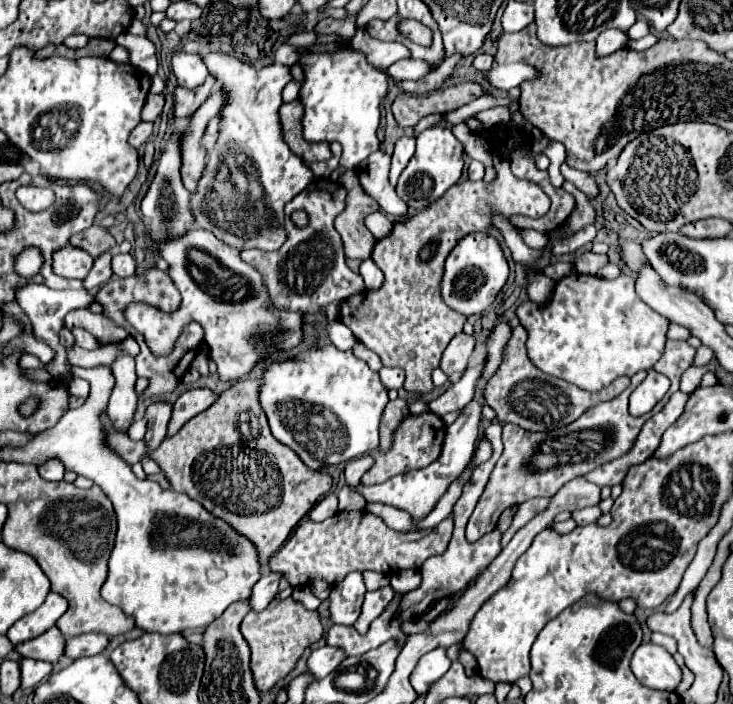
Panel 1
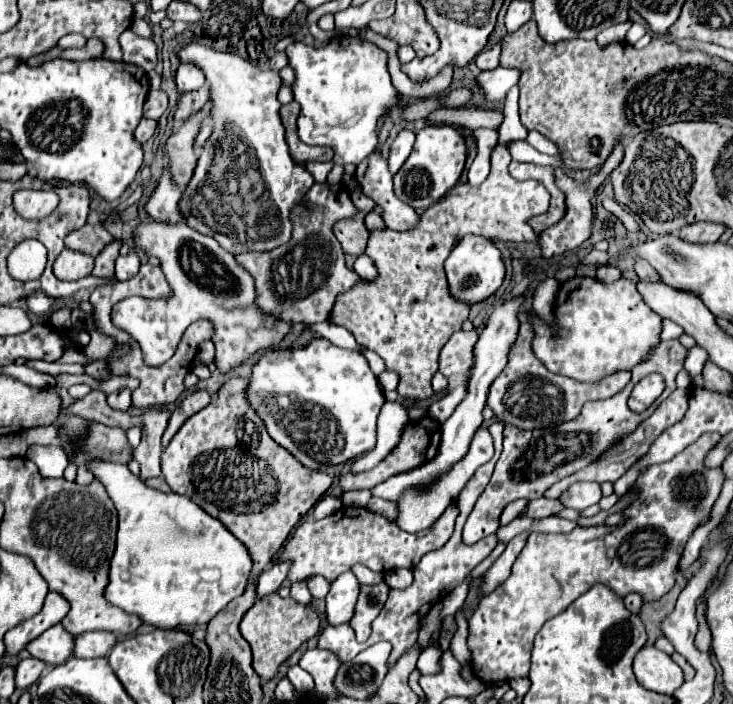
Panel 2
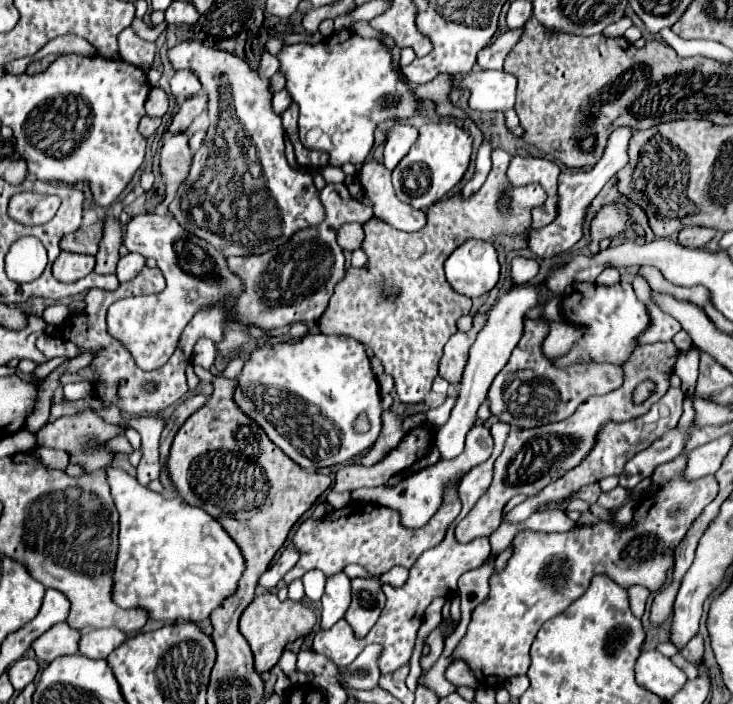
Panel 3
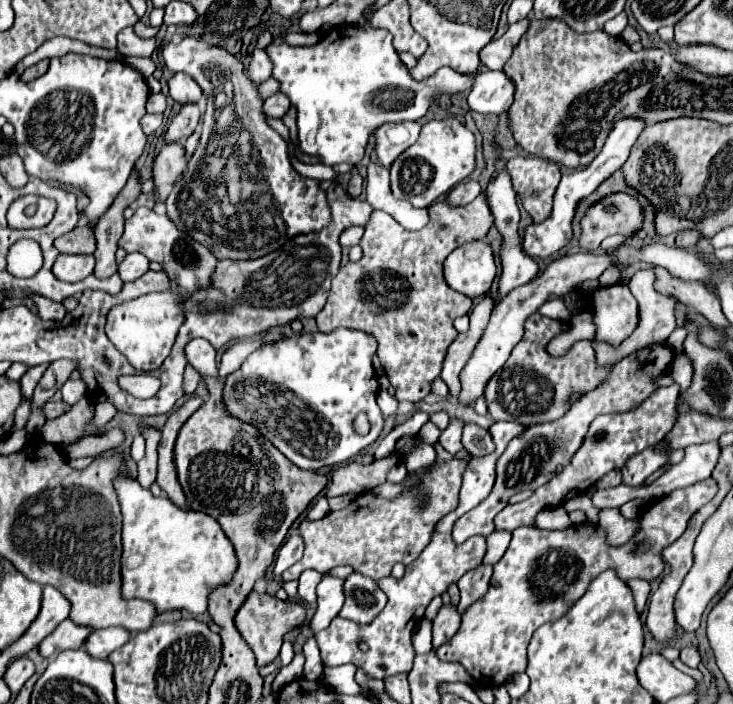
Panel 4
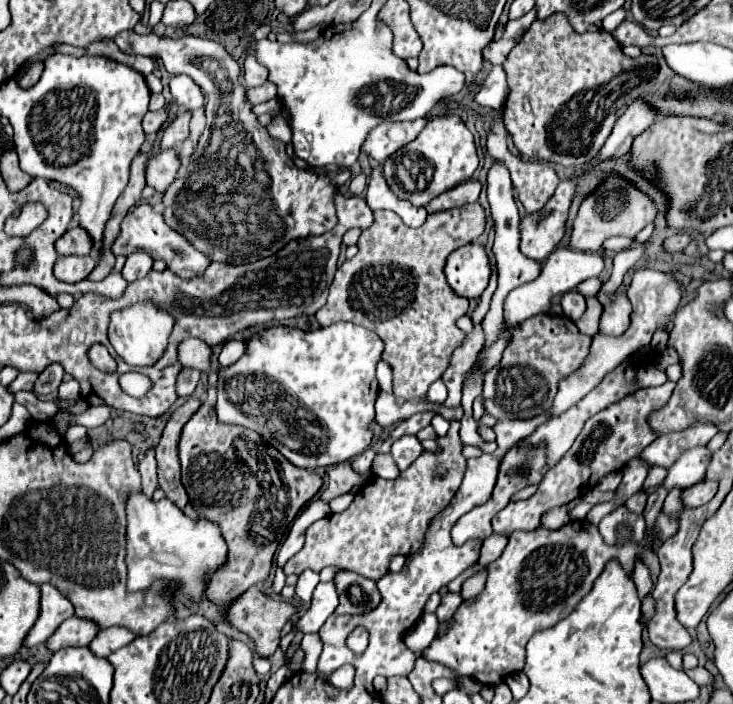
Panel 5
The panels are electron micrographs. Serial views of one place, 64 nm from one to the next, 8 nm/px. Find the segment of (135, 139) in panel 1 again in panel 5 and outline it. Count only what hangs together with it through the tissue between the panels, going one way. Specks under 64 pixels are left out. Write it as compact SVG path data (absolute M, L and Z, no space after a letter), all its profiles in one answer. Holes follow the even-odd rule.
M158 110L158 112L146 112L144 120L142 120L142 128L146 134L154 134L162 128L162 124L166 122L166 112Z

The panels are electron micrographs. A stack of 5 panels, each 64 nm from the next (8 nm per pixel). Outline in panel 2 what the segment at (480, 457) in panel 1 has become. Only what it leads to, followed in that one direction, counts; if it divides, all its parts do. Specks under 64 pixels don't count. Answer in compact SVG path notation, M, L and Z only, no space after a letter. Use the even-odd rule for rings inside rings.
M480 428L478 432L476 432L476 436L474 436L474 440L472 440L472 446L470 446L470 452L448 472L448 474L444 474L444 476L440 476L436 482L434 482L434 486L428 490L428 492L424 492L424 494L420 494L420 496L416 496L414 492L408 492L408 494L404 494L402 496L402 500L398 502L398 508L400 508L400 516L398 516L398 526L402 528L402 530L406 530L406 532L422 532L422 530L426 530L426 528L430 528L442 514L444 514L444 510L448 508L448 506L452 506L456 500L458 500L458 494L460 494L460 490L464 488L464 484L472 478L472 474L476 472L476 468L480 468L482 464L486 464L490 458L494 456L494 446L492 446L492 436L490 434L486 434L486 430L484 428Z

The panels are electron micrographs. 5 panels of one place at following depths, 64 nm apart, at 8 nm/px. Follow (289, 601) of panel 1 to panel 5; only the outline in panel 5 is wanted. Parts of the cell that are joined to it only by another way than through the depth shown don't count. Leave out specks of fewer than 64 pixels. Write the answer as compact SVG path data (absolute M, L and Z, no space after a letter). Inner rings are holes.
M256 586L246 590L244 596L240 596L240 600L234 600L232 606L228 608L228 622L236 630L244 632L254 642L254 650L256 650L256 654L260 658L270 658L278 650L278 646L280 646L280 632L282 632L284 624L292 616L294 616L294 606L290 602L268 598Z

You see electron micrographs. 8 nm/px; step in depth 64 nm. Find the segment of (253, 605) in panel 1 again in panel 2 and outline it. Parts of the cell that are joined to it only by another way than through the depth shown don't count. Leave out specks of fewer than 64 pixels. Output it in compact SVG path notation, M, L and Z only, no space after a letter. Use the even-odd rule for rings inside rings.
M282 562L282 564L274 564L270 570L262 572L258 576L258 580L256 580L256 598L262 600L264 596L276 592L282 586L288 568L290 568L290 564L288 562Z

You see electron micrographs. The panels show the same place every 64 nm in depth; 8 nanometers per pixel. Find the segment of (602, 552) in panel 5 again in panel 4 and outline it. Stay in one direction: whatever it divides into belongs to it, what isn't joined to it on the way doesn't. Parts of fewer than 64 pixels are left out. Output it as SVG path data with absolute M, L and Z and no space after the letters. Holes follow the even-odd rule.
M708 478L650 502L636 518L638 530L632 536L632 544L628 540L622 546L610 546L604 528L588 522L572 524L560 532L534 526L516 528L506 554L494 566L488 594L466 610L456 636L436 650L438 658L442 662L460 662L472 674L476 684L484 684L486 688L502 686L508 676L526 670L526 648L534 630L544 622L564 616L600 572L612 568L624 582L634 578L652 582L658 578L664 570L662 548L684 534L690 516L708 504L716 492L716 480Z

